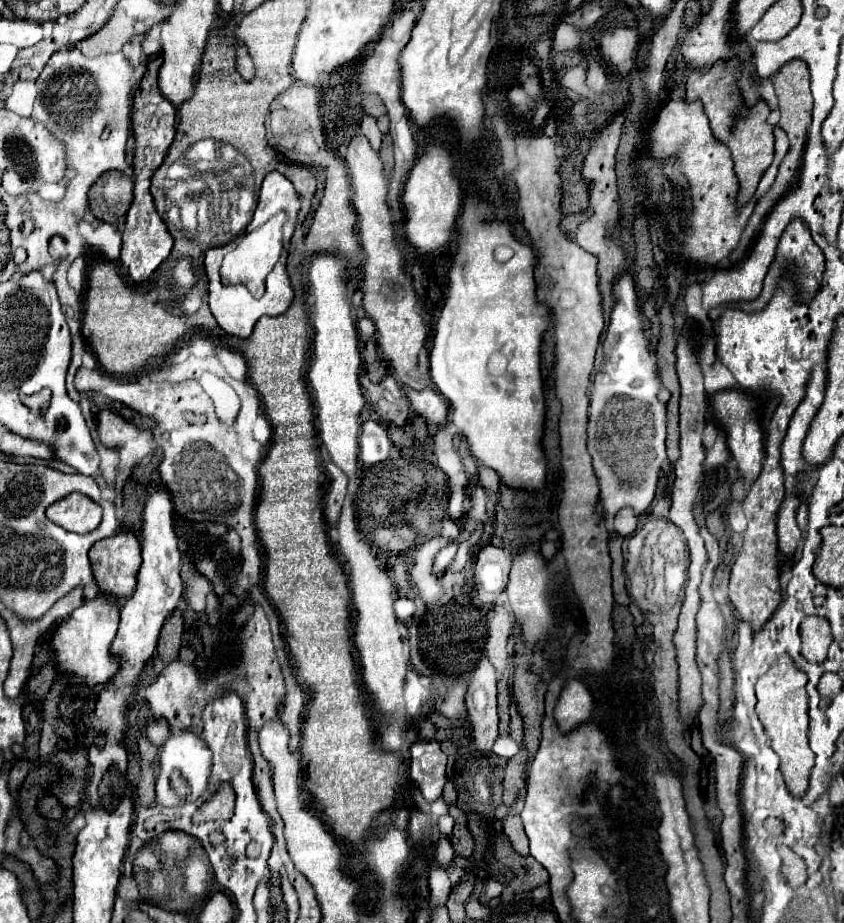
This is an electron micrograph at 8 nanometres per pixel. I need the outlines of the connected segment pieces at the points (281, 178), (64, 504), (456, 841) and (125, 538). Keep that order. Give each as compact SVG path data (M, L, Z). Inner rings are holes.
M269 171L261 183L261 193L253 217L255 221L259 221L259 225L263 225L263 221L279 211L287 213L287 217L295 221L299 211L299 195L293 189L291 181L285 179L285 175L281 175L279 171Z
M71 493L47 509L47 517L73 533L89 533L101 523L101 507L83 493Z
M455 821L455 829L453 829L451 841L453 841L453 847L455 847L455 851L457 851L459 855L471 857L473 837L471 837L471 833L469 833L469 829L467 829L467 821L459 821L459 823Z
M131 529L119 531L113 537L97 541L89 551L89 559L91 559L91 565L93 565L93 577L99 585L99 591L113 593L119 599L125 599L129 593L133 593L135 575L141 567L141 547L139 547L139 539L135 537L135 533Z

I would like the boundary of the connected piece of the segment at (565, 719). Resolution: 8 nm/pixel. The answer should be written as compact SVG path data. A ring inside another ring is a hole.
M567 681L567 685L561 691L561 701L555 707L555 719L559 723L559 729L567 731L571 727L577 727L581 721L587 721L591 717L593 699L587 687L581 681Z

